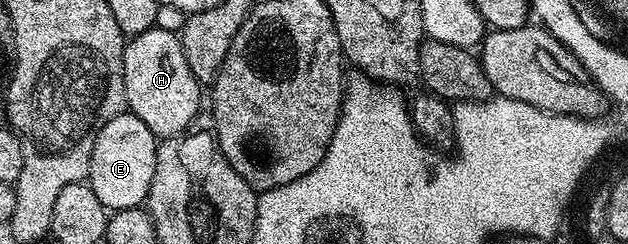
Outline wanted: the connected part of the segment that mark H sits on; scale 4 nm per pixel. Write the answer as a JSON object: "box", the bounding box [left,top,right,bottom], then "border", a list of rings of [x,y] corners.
{"box":[123,28,201,140],"border":[[[156,28],[149,32],[141,32],[134,35],[124,45],[123,48],[123,75],[125,76],[125,96],[127,97],[127,110],[130,113],[135,114],[140,120],[141,124],[145,124],[145,128],[149,128],[149,132],[155,134],[156,139],[162,140],[164,138],[173,138],[177,134],[184,133],[192,125],[191,122],[199,114],[199,90],[201,90],[201,83],[193,76],[193,72],[189,72],[189,63],[185,61],[185,52],[183,51],[183,44],[178,33],[175,34],[171,30],[162,30],[162,28]]]}

